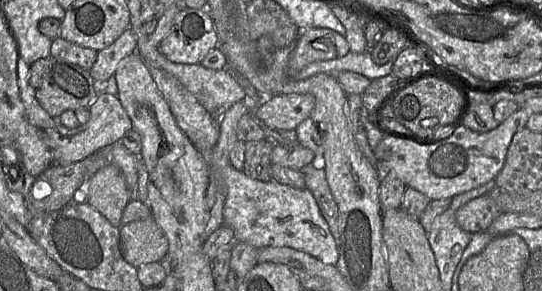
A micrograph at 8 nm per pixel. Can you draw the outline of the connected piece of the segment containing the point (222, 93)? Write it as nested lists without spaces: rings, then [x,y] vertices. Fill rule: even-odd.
[[[160,51],[158,65],[177,78],[197,98],[200,104],[216,118],[218,124],[223,112],[229,106],[243,101],[245,98],[244,89],[238,84],[228,69],[213,70],[204,67],[202,64],[174,63],[167,59]]]

